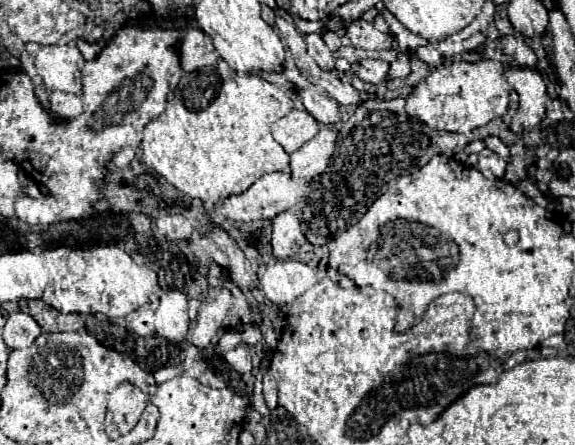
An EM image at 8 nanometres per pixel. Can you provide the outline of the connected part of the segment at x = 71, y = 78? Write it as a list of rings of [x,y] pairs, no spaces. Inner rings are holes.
[[[57,44],[57,46],[41,46],[39,54],[35,56],[35,68],[37,74],[41,76],[45,88],[49,92],[59,90],[59,92],[71,92],[71,94],[81,94],[81,68],[83,68],[85,60],[81,58],[81,54],[77,52],[75,46],[67,46],[67,44]]]

